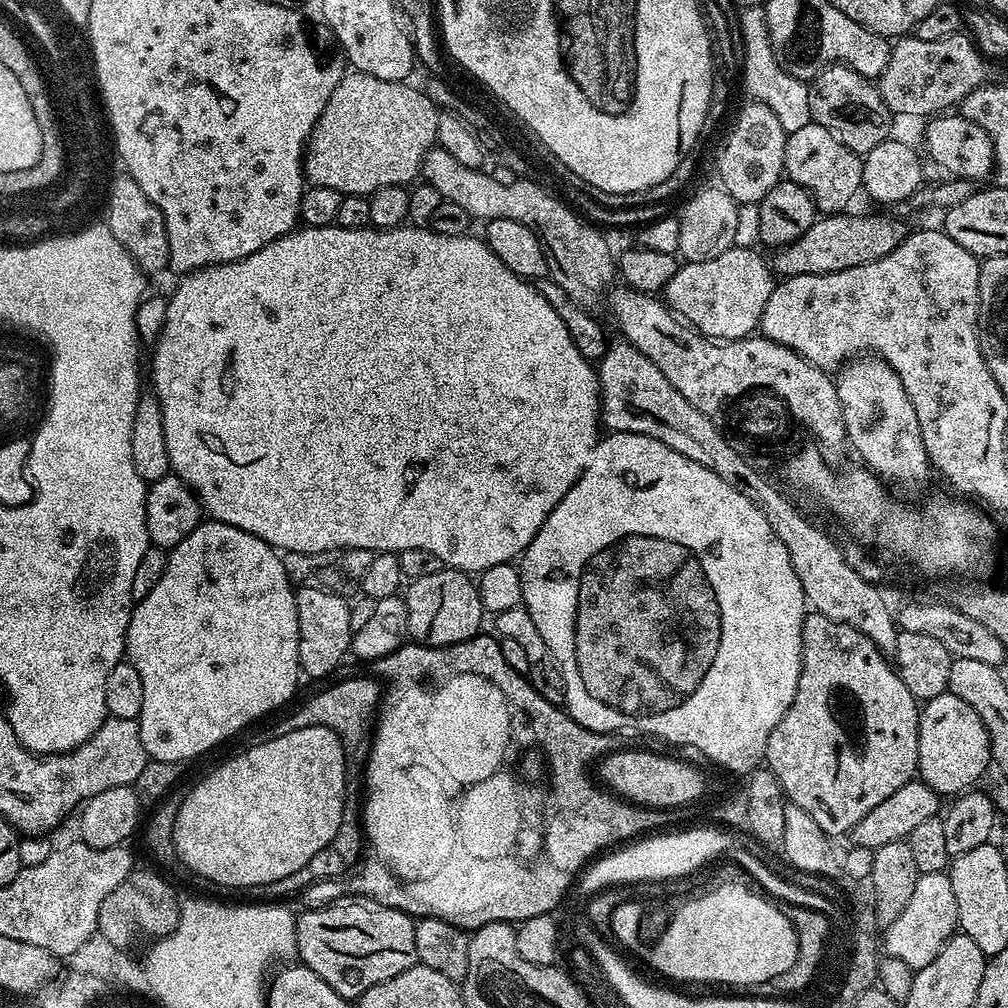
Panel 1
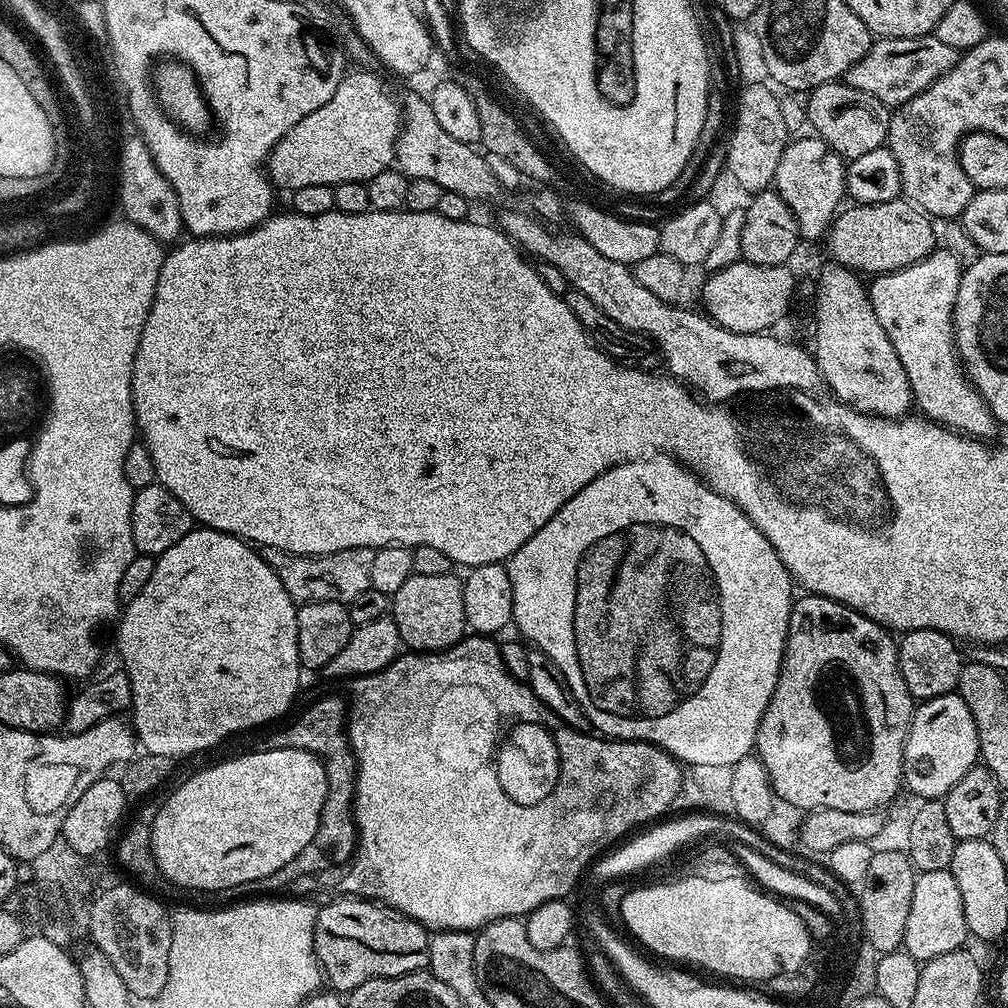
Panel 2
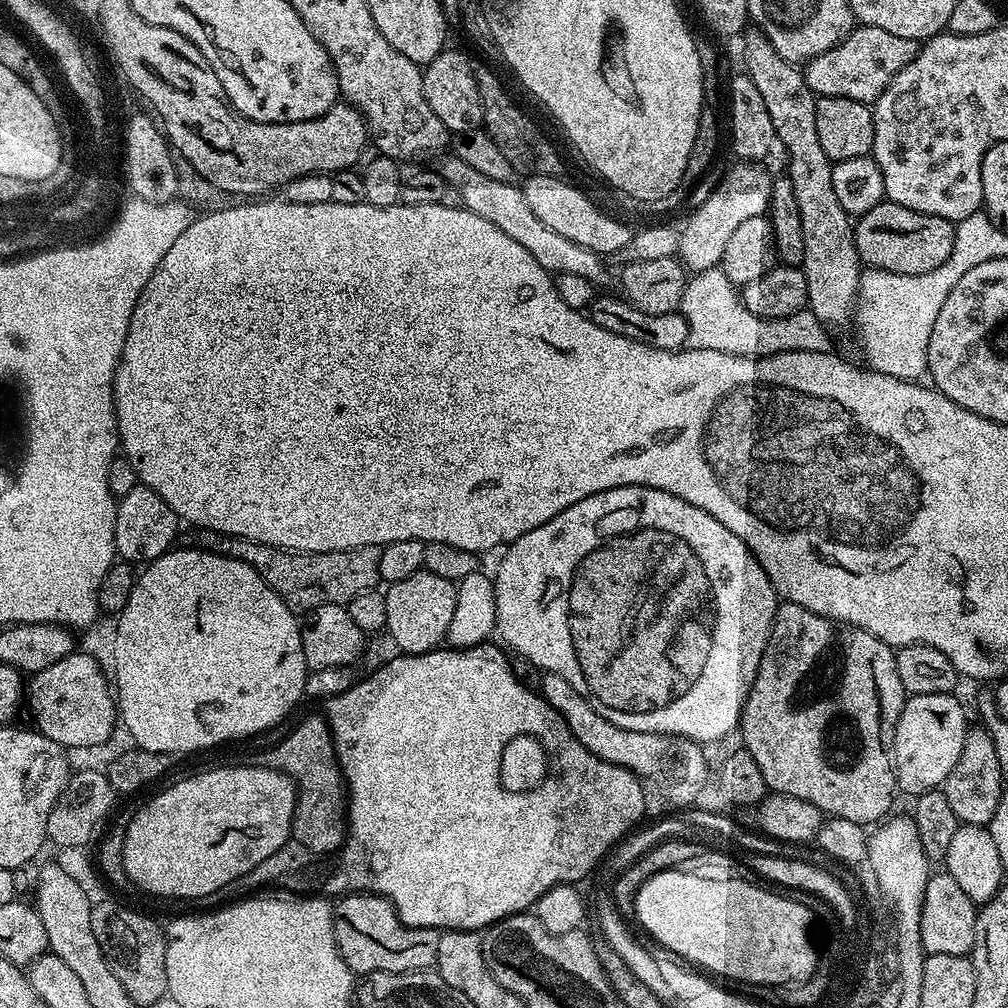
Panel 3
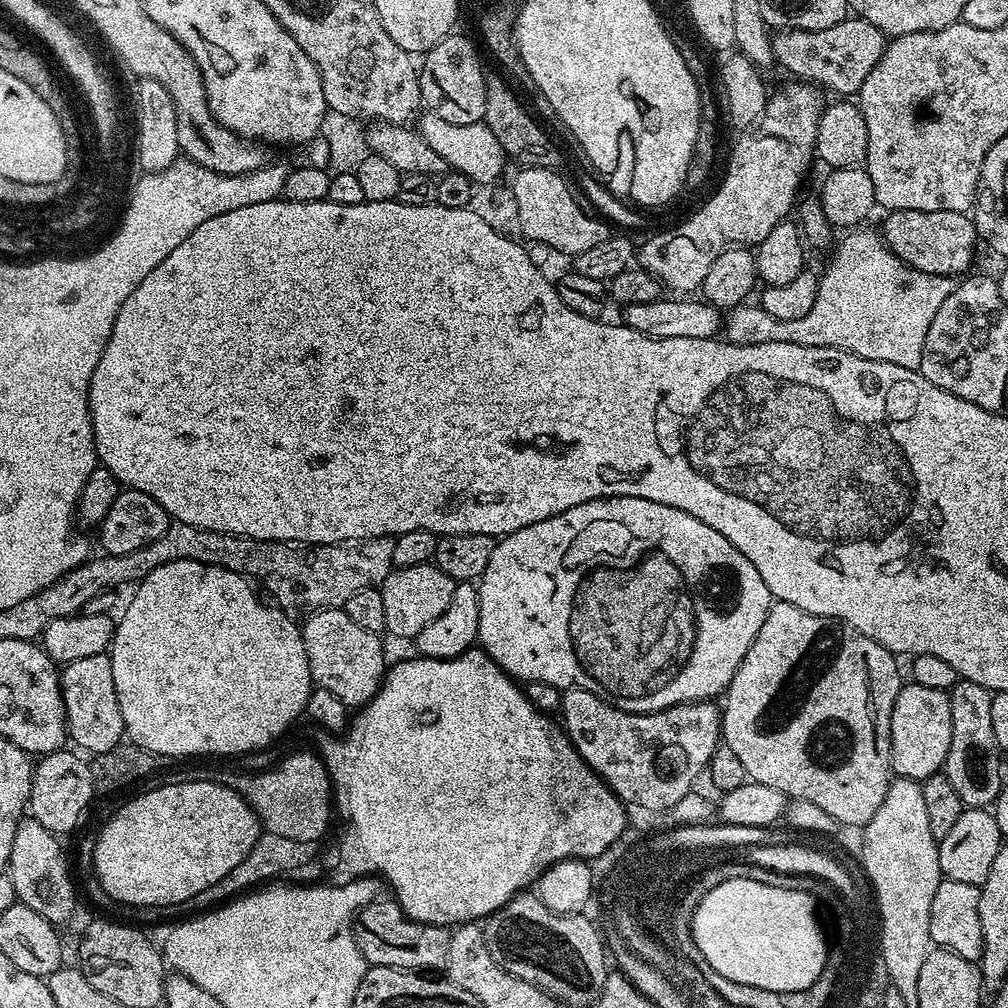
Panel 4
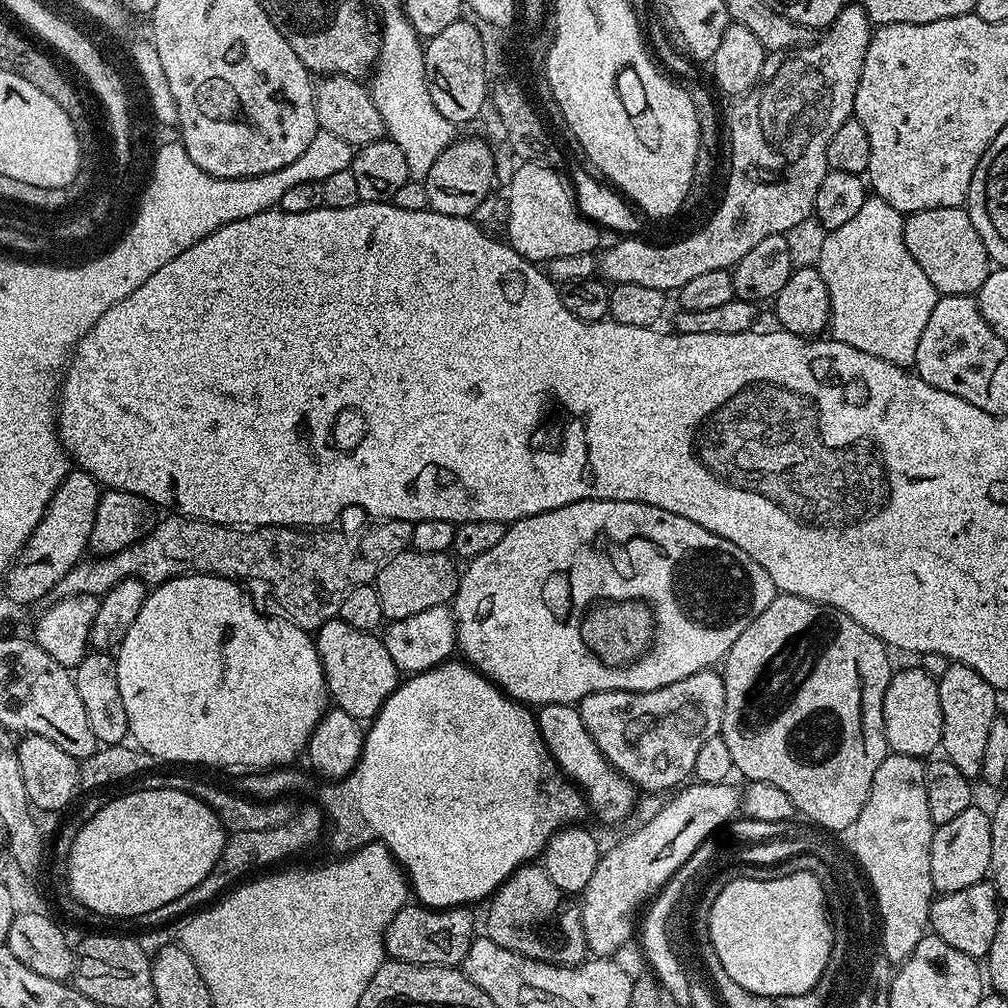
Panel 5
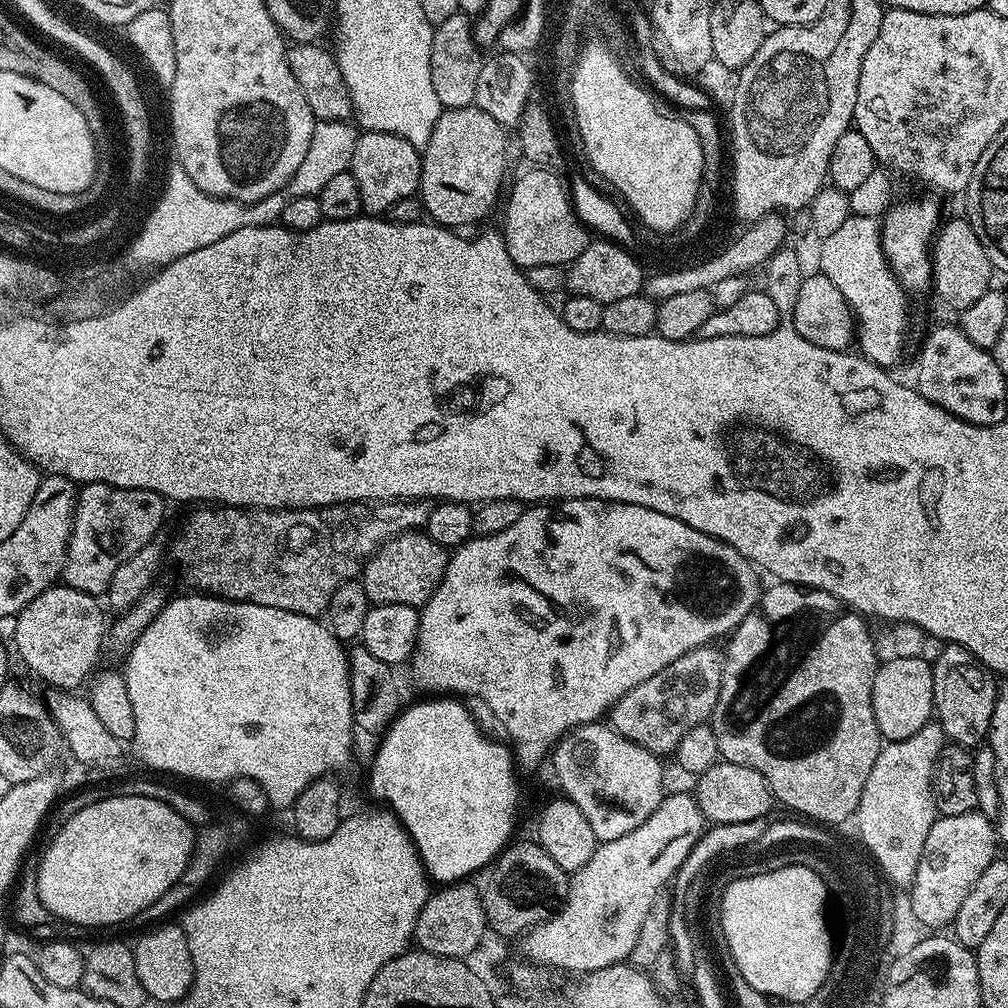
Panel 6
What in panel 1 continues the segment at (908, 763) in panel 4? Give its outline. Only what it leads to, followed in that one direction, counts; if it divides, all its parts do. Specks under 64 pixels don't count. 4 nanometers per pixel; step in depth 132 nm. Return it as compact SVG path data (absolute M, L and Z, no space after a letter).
M945 691L927 701L920 710L920 733L918 734L918 776L941 797L952 798L963 794L984 776L992 764L990 738L982 718L974 709L966 706L962 698Z

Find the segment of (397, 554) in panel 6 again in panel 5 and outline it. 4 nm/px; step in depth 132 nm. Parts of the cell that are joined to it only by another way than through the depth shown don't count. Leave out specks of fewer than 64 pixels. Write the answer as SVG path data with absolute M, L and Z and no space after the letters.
M411 550L395 556L374 581L385 621L410 618L410 614L422 614L422 610L430 610L430 606L448 604L456 595L458 583L458 568L452 565L451 559L447 552L422 554Z

